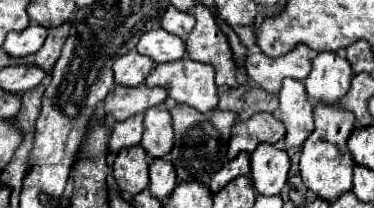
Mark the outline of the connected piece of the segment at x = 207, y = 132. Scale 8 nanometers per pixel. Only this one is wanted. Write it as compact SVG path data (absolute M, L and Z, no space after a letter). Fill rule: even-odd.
M176 104L170 110L170 114L172 114L172 122L174 122L174 148L168 154L168 160L176 168L176 176L178 176L180 182L210 184L210 190L218 192L230 180L234 180L236 176L250 174L250 156L246 152L240 152L240 156L236 156L230 162L228 162L228 156L226 156L230 128L236 124L236 114L234 112L216 110L216 112L202 114L202 112L194 110L192 106ZM210 178L212 178L212 182L210 182Z

